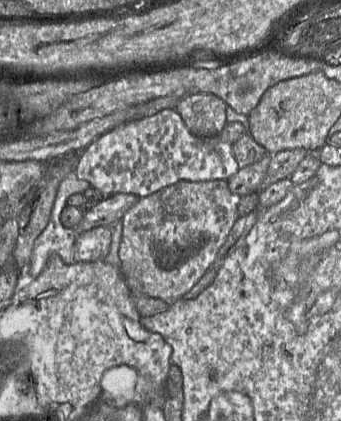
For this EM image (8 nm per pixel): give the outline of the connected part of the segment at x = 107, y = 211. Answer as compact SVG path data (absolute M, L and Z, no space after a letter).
M115 193L108 195L103 200L97 202L92 208L84 212L84 216L80 224L76 228L70 228L70 229L77 229L77 233L85 232L87 230L91 230L93 228L99 227L99 226L111 226L115 222L122 220L124 214L138 201L139 197L137 195L131 194L131 193Z

